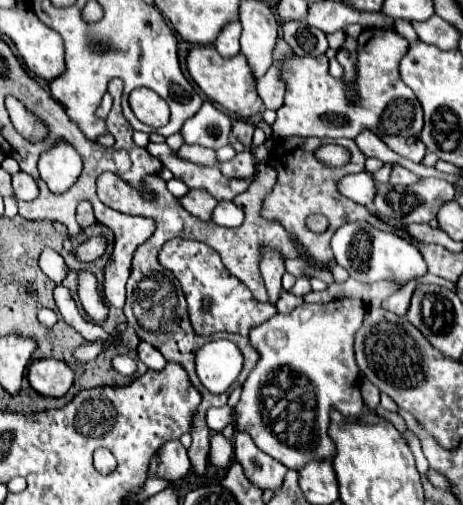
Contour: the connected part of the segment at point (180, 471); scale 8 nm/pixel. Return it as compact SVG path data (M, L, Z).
M171 440L167 444L163 444L149 462L149 478L157 476L163 478L167 482L177 482L181 478L185 478L185 474L189 472L191 464L187 458L187 450L181 446L179 440Z

